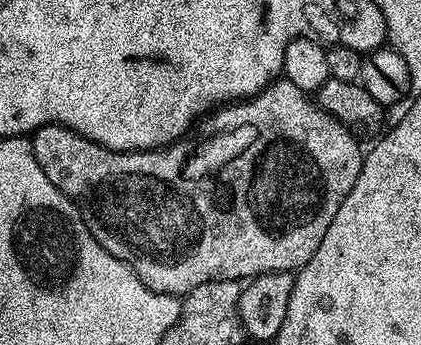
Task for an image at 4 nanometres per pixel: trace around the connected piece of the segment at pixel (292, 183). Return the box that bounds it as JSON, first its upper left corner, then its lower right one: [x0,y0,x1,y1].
[30,79,364,295]

